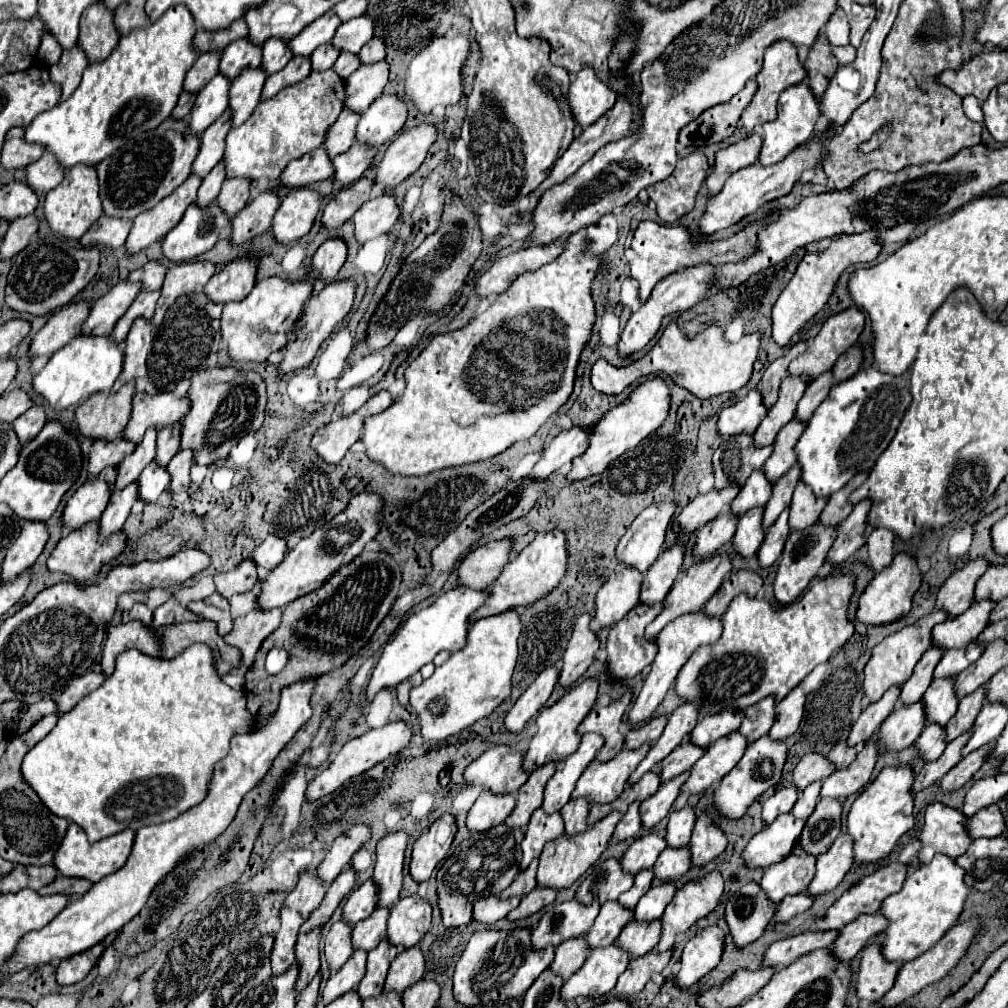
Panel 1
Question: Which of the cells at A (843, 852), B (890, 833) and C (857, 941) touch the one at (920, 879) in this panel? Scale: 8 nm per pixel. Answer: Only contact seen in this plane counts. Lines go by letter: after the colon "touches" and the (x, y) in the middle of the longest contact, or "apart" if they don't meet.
A: apart
B: apart
C: touches (888, 923)

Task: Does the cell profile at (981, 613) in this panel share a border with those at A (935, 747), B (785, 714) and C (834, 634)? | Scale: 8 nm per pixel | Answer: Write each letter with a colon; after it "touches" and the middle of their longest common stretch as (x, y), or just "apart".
A: apart
B: apart
C: apart

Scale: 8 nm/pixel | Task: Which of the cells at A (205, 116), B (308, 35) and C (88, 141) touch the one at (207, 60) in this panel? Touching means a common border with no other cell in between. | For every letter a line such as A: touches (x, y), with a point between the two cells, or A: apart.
A: touches (207, 84)
B: apart
C: touches (186, 73)

